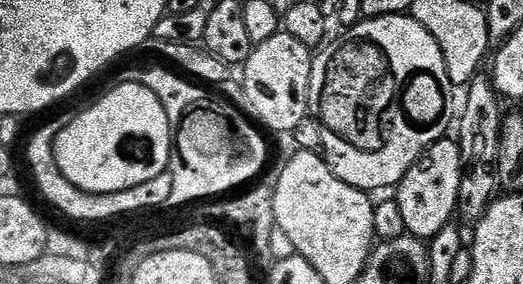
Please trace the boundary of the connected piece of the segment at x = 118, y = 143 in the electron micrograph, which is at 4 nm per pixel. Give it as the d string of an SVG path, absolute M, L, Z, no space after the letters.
M136 82L121 84L118 88L111 89L102 100L95 101L86 112L79 113L69 125L66 123L57 136L53 153L55 154L55 168L59 175L67 178L67 182L74 184L81 192L89 192L92 196L106 196L123 190L131 190L135 186L143 186L143 182L151 182L151 178L159 178L159 174L170 171L171 161L175 155L171 122L167 118L167 110L163 106L163 102L159 102L159 98L155 98L155 94L151 90L147 90L147 86Z

